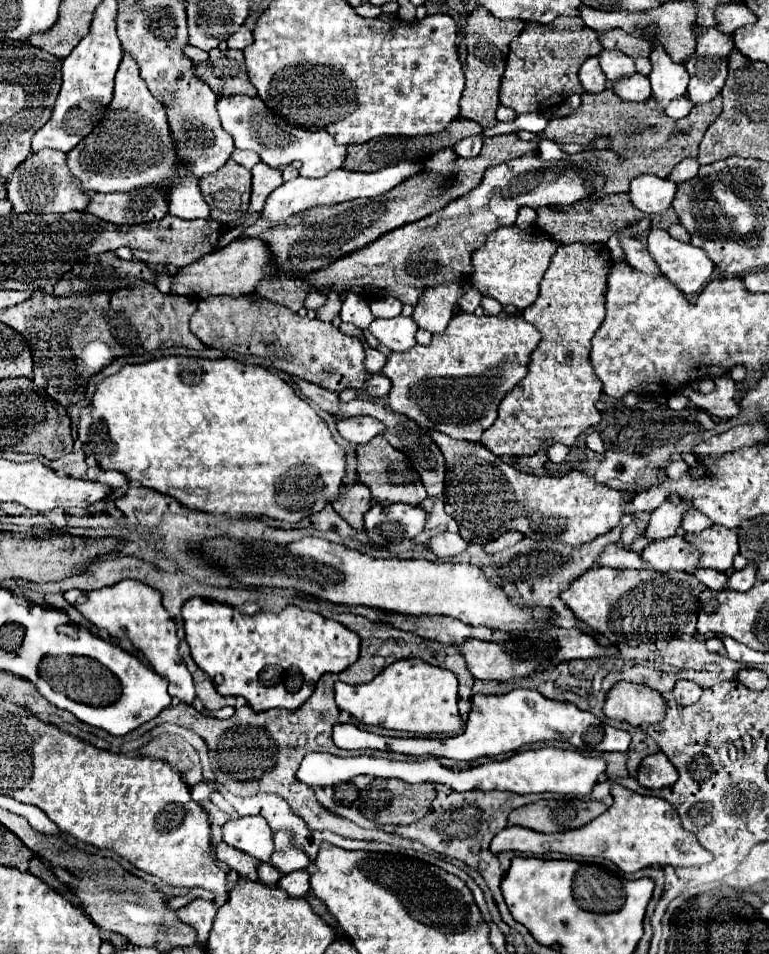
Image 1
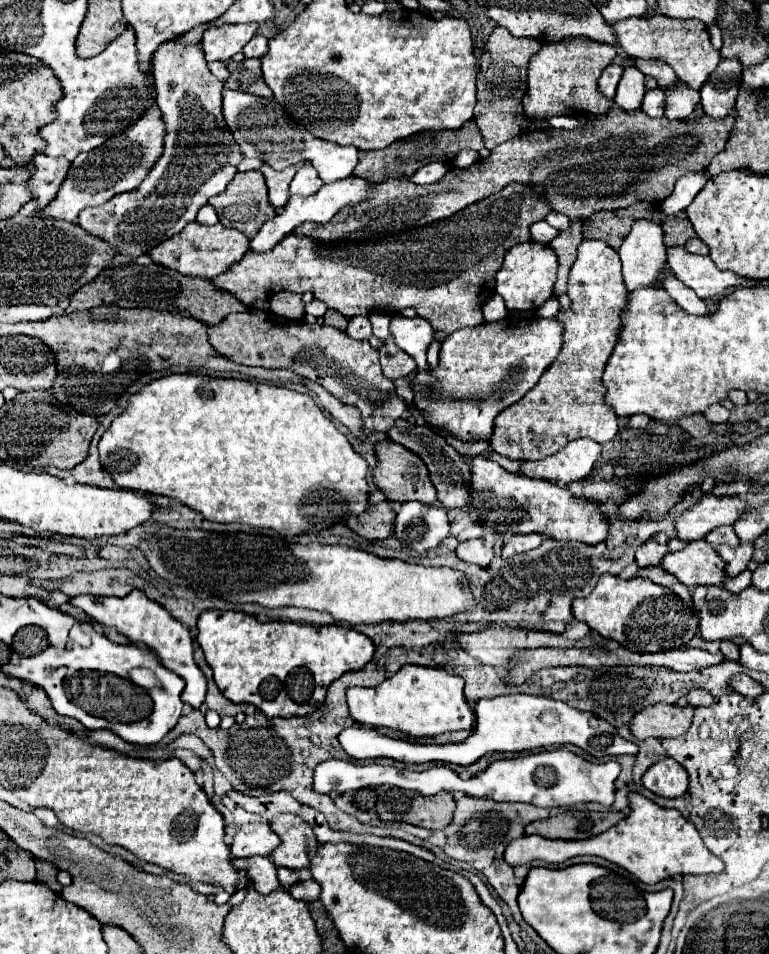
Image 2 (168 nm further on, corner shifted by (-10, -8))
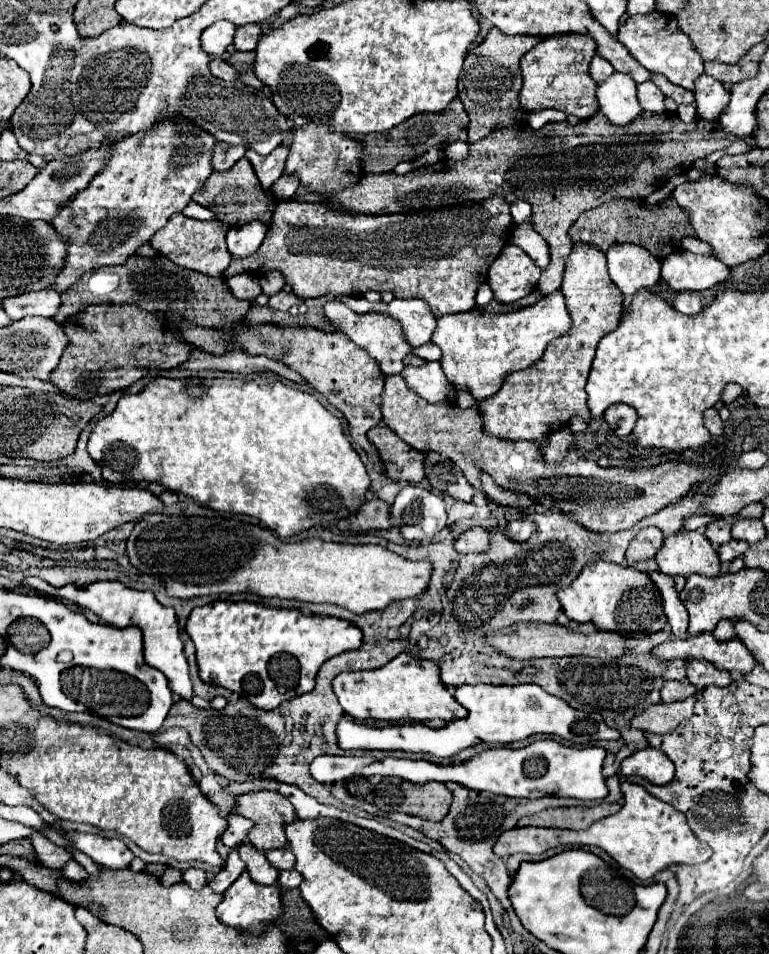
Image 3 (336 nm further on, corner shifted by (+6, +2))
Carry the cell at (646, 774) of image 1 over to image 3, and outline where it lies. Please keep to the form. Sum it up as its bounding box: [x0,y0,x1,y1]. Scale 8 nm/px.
[622,747,674,785]

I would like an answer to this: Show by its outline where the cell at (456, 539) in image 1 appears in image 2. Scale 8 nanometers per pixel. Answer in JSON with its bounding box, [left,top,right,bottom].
[456,539,494,567]

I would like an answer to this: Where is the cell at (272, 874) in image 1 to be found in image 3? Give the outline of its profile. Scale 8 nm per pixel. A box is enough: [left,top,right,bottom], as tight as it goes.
[266,849,296,871]

